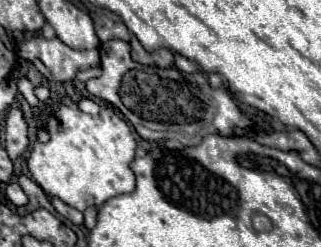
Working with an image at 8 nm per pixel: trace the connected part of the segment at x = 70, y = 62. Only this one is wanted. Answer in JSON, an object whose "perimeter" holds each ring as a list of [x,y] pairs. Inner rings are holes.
{"perimeter":[[[32,38],[20,48],[20,54],[24,54],[28,62],[40,60],[44,64],[52,82],[68,82],[76,72],[96,68],[100,64],[98,50],[74,50],[58,38]]]}

